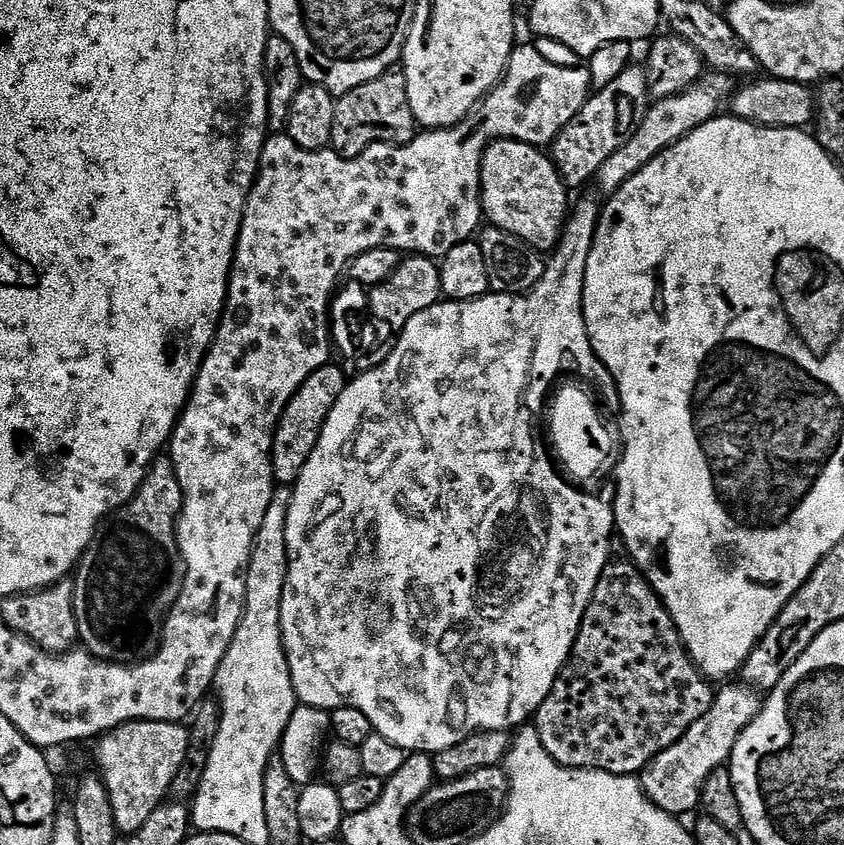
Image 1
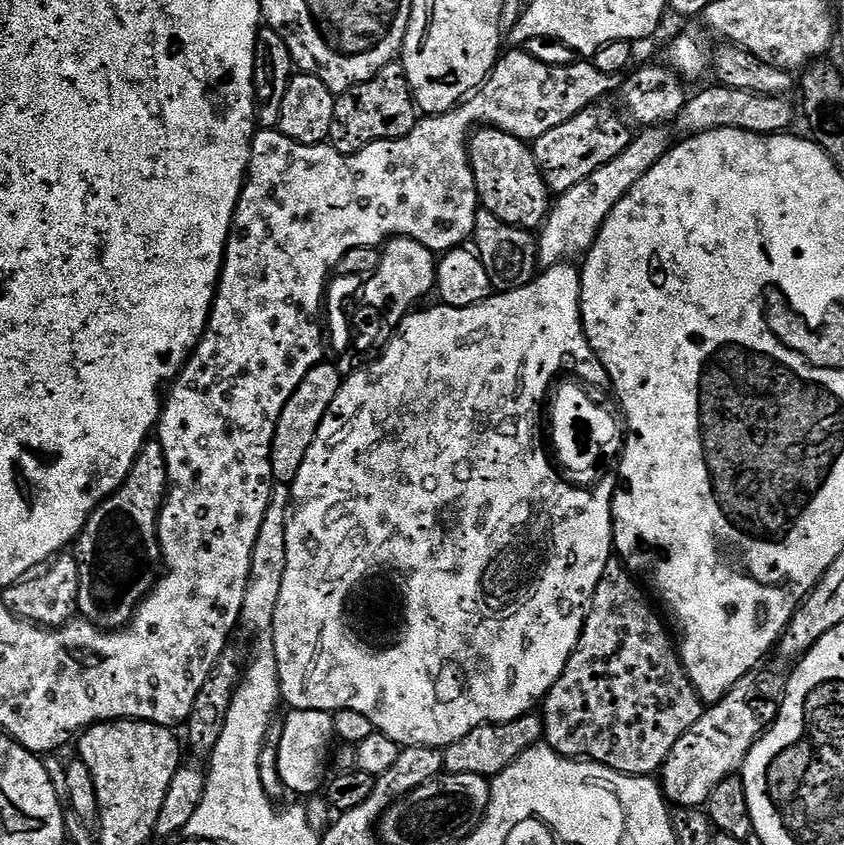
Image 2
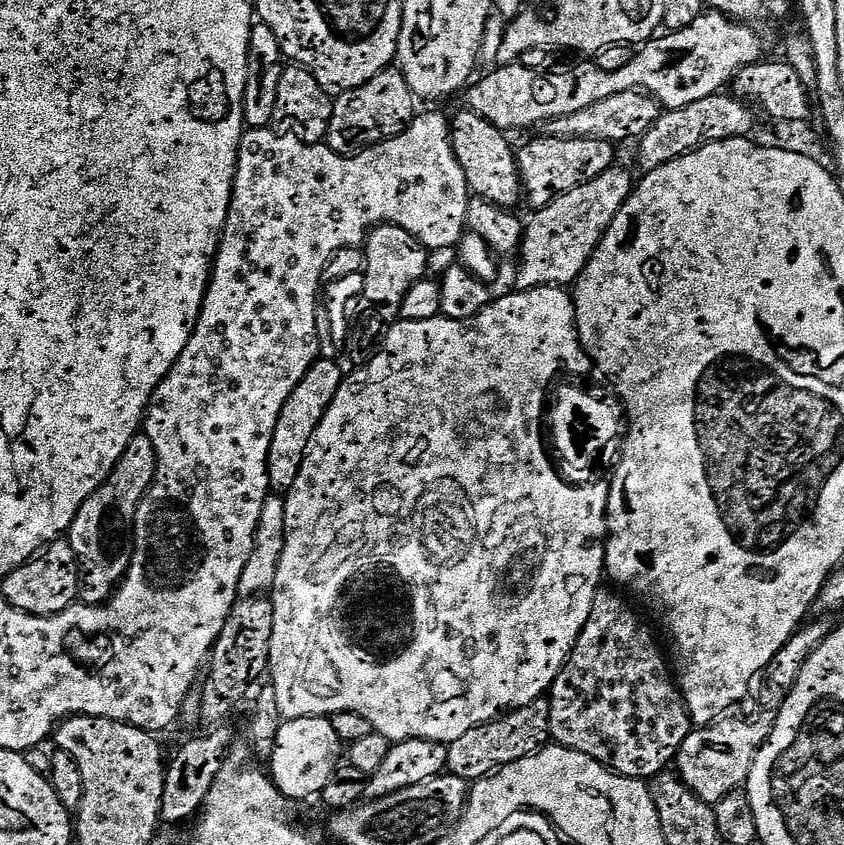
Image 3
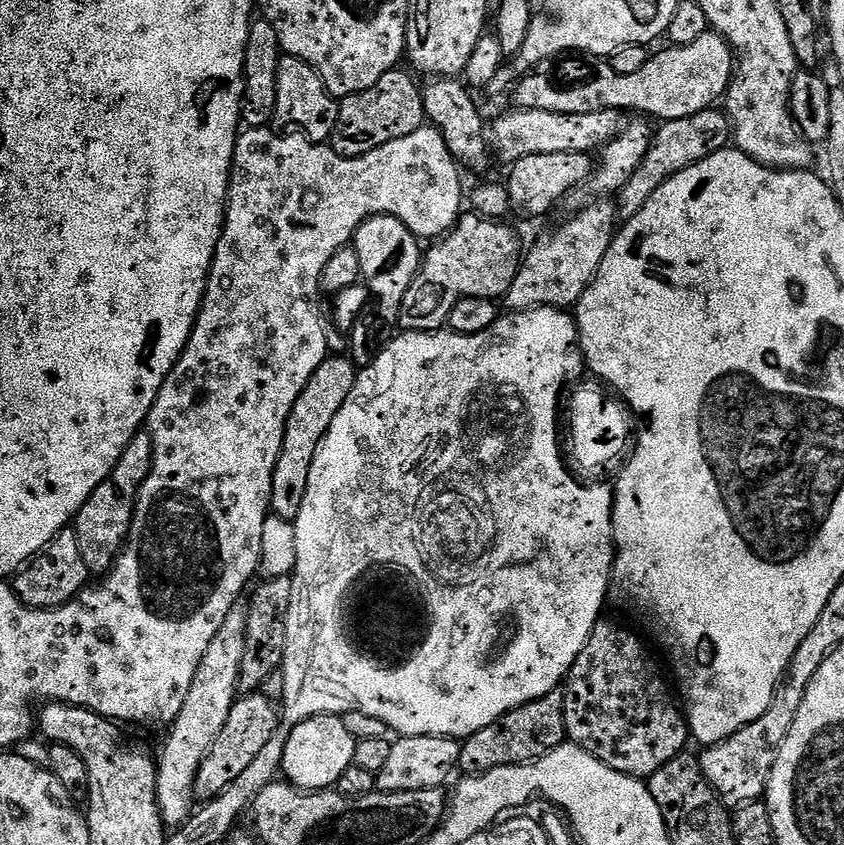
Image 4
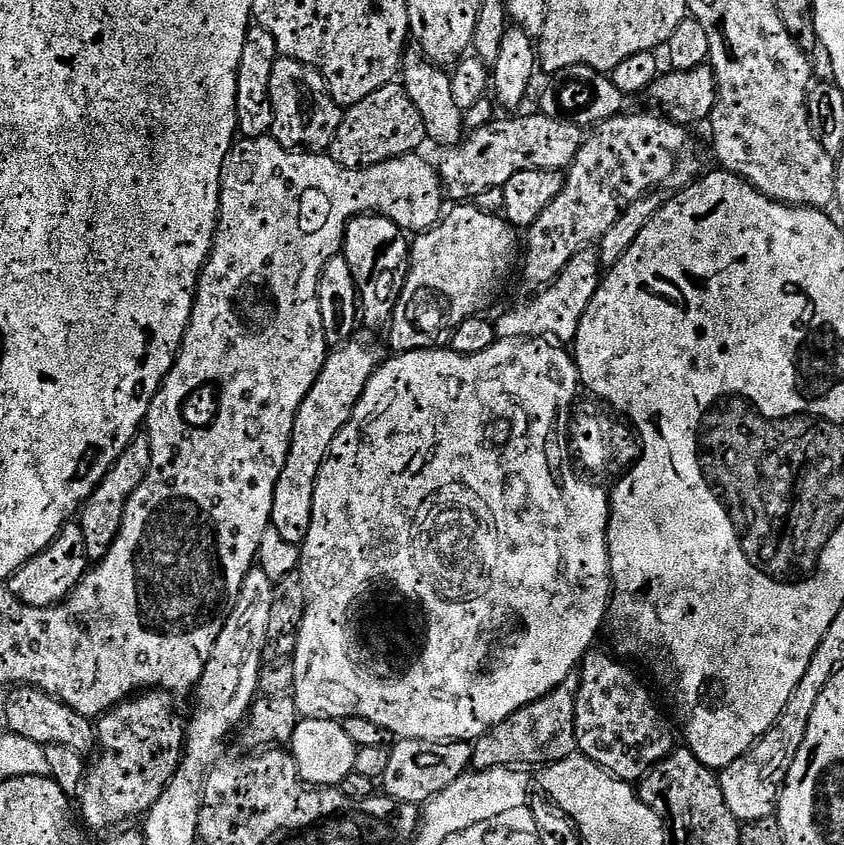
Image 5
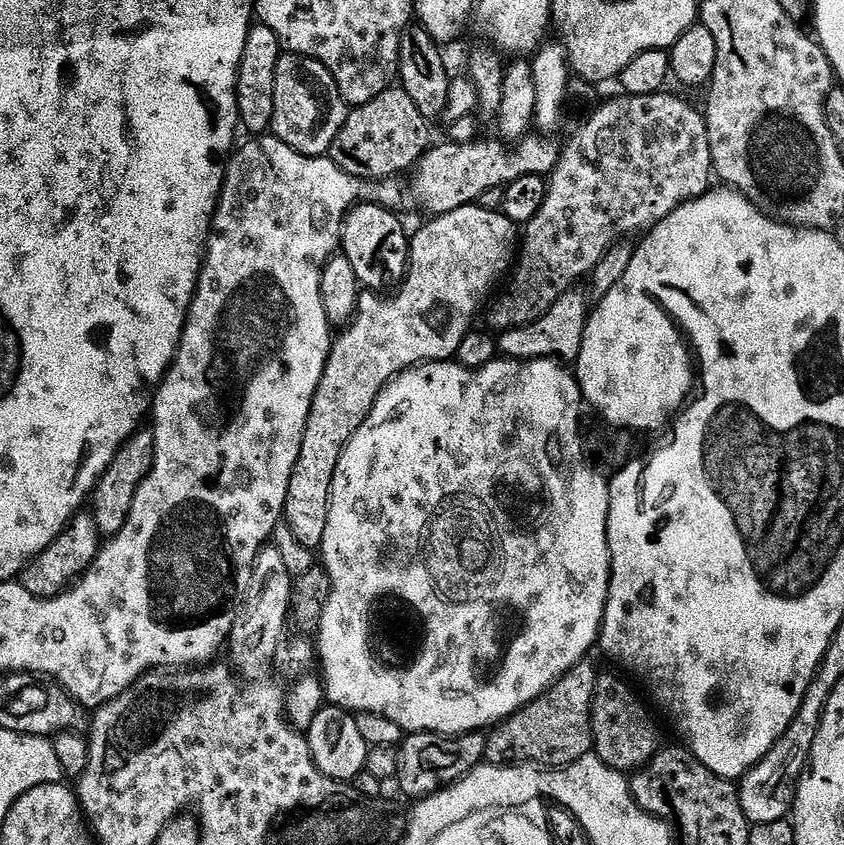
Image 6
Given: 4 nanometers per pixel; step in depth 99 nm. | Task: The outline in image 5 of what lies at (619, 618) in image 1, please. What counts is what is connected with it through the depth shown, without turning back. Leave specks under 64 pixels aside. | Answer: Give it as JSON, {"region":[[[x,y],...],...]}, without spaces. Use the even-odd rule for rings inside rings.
{"region":[[[589,650],[584,653],[579,665],[580,689],[576,692],[576,748],[589,760],[607,768],[613,774],[628,774],[647,769],[665,754],[673,751],[674,744],[668,741],[668,728],[664,725],[664,716],[656,709],[650,693],[644,689],[644,684],[621,662],[611,651],[596,652]]]}

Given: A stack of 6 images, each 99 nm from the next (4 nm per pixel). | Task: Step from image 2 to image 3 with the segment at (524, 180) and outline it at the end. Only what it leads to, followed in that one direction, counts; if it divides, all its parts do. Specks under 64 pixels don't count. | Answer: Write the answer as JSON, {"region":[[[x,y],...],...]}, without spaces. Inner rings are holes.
{"region":[[[471,110],[460,112],[450,120],[450,127],[452,129],[452,145],[454,146],[458,162],[462,166],[462,170],[468,179],[469,189],[479,199],[489,200],[498,208],[505,210],[515,209],[515,204],[522,200],[522,175],[520,173],[520,165],[518,163],[517,153],[512,152],[512,148],[508,145],[508,140],[501,129],[495,128],[488,120],[483,120]]]}

